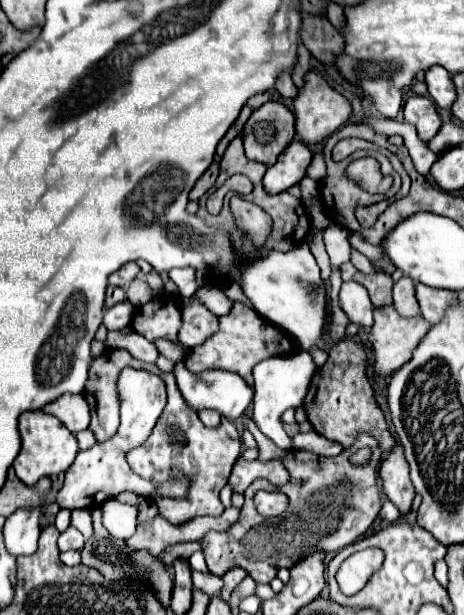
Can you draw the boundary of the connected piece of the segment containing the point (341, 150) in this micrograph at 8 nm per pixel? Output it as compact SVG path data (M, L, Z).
M346 138L346 140L340 140L336 146L334 146L334 150L332 150L332 160L334 162L340 162L340 160L344 160L348 154L352 154L354 150L358 150L358 148L376 148L376 144L372 144L372 142L368 142L368 140L360 140L360 138Z

